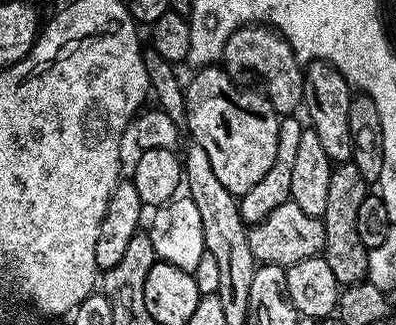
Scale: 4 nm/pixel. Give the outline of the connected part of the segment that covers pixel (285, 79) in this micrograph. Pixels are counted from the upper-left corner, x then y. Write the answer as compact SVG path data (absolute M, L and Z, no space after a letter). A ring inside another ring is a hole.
M243 25L225 43L225 51L221 58L222 68L226 69L227 74L233 78L236 85L260 93L269 102L276 113L280 115L291 115L296 112L295 108L304 104L303 99L303 75L304 66L301 64L295 52L289 47L278 31L269 25Z

